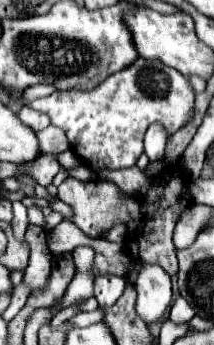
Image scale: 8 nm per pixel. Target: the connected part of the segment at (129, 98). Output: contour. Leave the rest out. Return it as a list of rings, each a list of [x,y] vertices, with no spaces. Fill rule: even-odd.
[[[139,57],[129,69],[107,77],[95,91],[67,91],[35,99],[29,107],[49,115],[51,125],[65,131],[71,149],[93,169],[127,169],[133,167],[143,153],[143,137],[151,123],[161,123],[171,137],[187,121],[193,119],[195,91],[187,77],[175,69]]]

